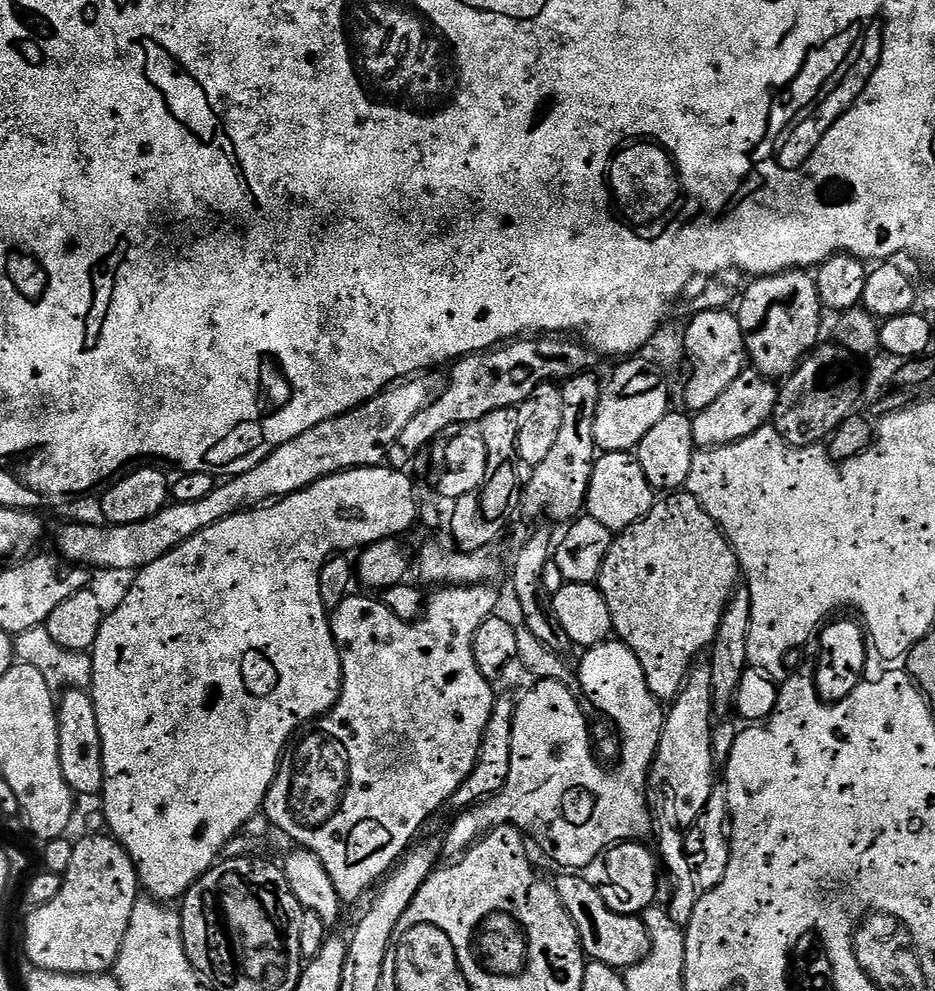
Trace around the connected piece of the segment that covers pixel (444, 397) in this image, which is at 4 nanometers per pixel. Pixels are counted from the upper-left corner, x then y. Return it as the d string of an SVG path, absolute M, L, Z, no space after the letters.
M540 334L535 338L517 338L509 343L490 348L487 352L475 352L455 361L451 365L452 377L449 378L448 385L444 388L444 393L437 400L435 397L421 412L414 414L414 418L410 418L410 422L406 425L406 430L402 430L399 440L392 445L390 449L391 467L401 470L407 469L409 467L407 464L439 432L444 432L447 428L454 427L455 424L473 423L472 425L475 425L492 411L496 411L499 408L517 407L524 399L530 398L534 390L537 390L543 384L563 382L572 379L574 376L587 373L591 369L588 367L591 366L592 359L594 359L592 349L580 342L571 344L568 340L571 339L557 338L552 334Z

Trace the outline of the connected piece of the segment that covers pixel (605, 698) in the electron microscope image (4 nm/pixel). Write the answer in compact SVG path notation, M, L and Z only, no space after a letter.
M609 638L602 644L596 644L592 648L587 649L583 653L584 657L580 660L580 688L584 691L584 696L593 704L596 708L601 708L610 719L616 723L616 728L621 732L618 735L618 761L620 760L621 772L617 776L611 776L603 766L596 761L594 754L596 750L594 747L594 740L592 744L592 738L590 736L590 728L588 726L588 720L585 714L582 712L581 706L574 698L573 694L568 692L564 683L560 682L558 678L551 679L539 679L535 681L534 686L526 691L522 698L517 699L517 705L514 716L514 729L513 729L513 745L511 746L511 758L510 758L510 778L506 778L506 786L497 792L495 796L471 807L467 812L459 813L455 817L456 820L448 828L448 836L443 837L444 850L443 855L448 858L459 858L480 839L481 836L488 835L494 828L501 828L503 824L511 824L512 827L518 829L519 832L523 832L525 837L530 838L553 860L556 864L561 864L564 870L583 870L588 864L594 862L596 858L601 857L608 851L613 845L621 844L624 841L643 841L644 835L651 833L654 828L654 817L650 811L650 805L648 802L648 792L646 791L646 781L648 779L648 773L652 771L652 763L656 757L656 751L658 750L658 728L654 723L650 721L656 716L657 698L650 690L650 686L646 686L646 674L642 674L642 662L638 662L638 658L634 654L634 650L630 650L625 644L620 643L619 639Z

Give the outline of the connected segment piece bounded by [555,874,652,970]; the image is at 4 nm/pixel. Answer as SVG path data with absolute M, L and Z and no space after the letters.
M564 874L561 880L555 881L558 898L562 898L562 906L570 914L574 926L580 935L580 945L589 961L597 960L606 966L617 970L627 970L632 964L637 964L652 951L652 939L643 919L637 916L616 914L606 906L599 887L591 885L580 874Z

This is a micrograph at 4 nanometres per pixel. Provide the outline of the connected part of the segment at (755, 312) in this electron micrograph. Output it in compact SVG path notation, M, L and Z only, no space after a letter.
M789 270L753 279L740 300L738 315L746 337L748 360L770 380L783 382L800 367L801 360L821 343L822 305L816 278L808 270Z

